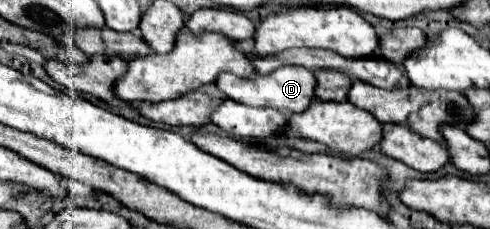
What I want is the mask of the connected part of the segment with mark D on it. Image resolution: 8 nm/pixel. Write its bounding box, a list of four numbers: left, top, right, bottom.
[215,67,317,113]

